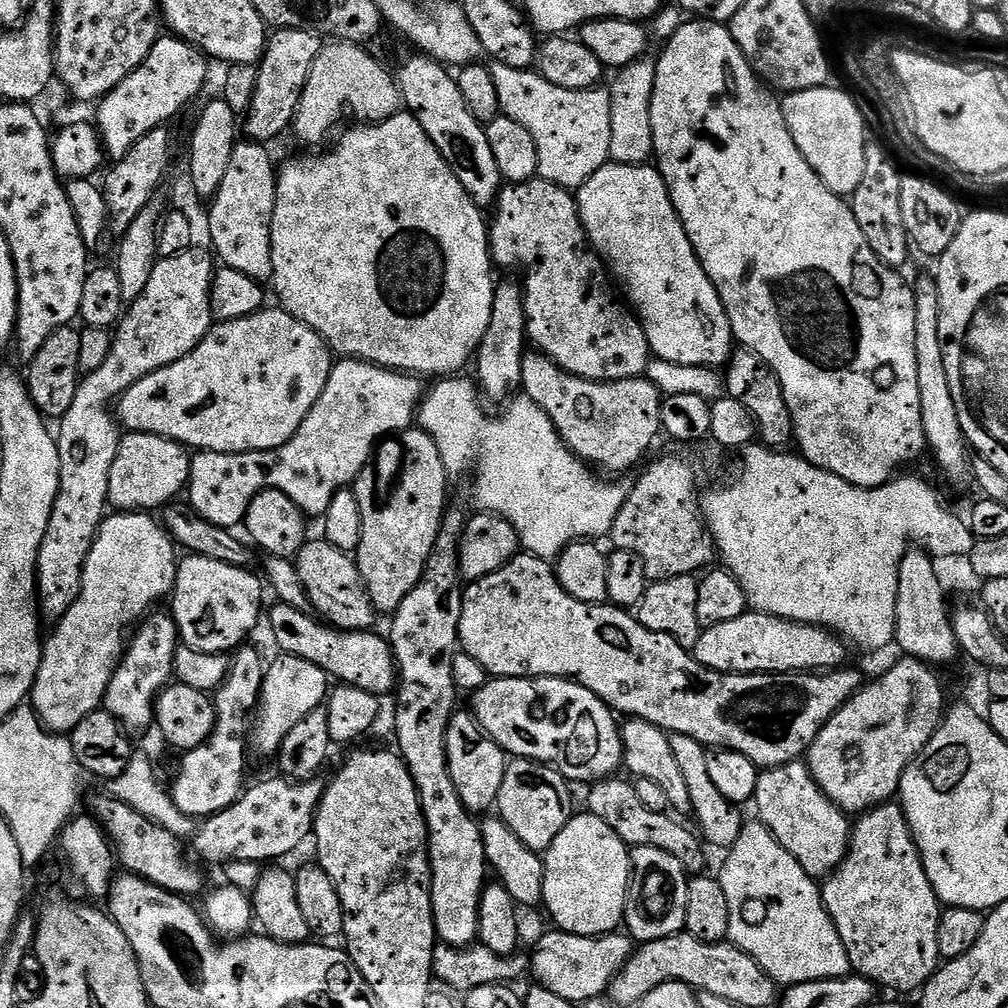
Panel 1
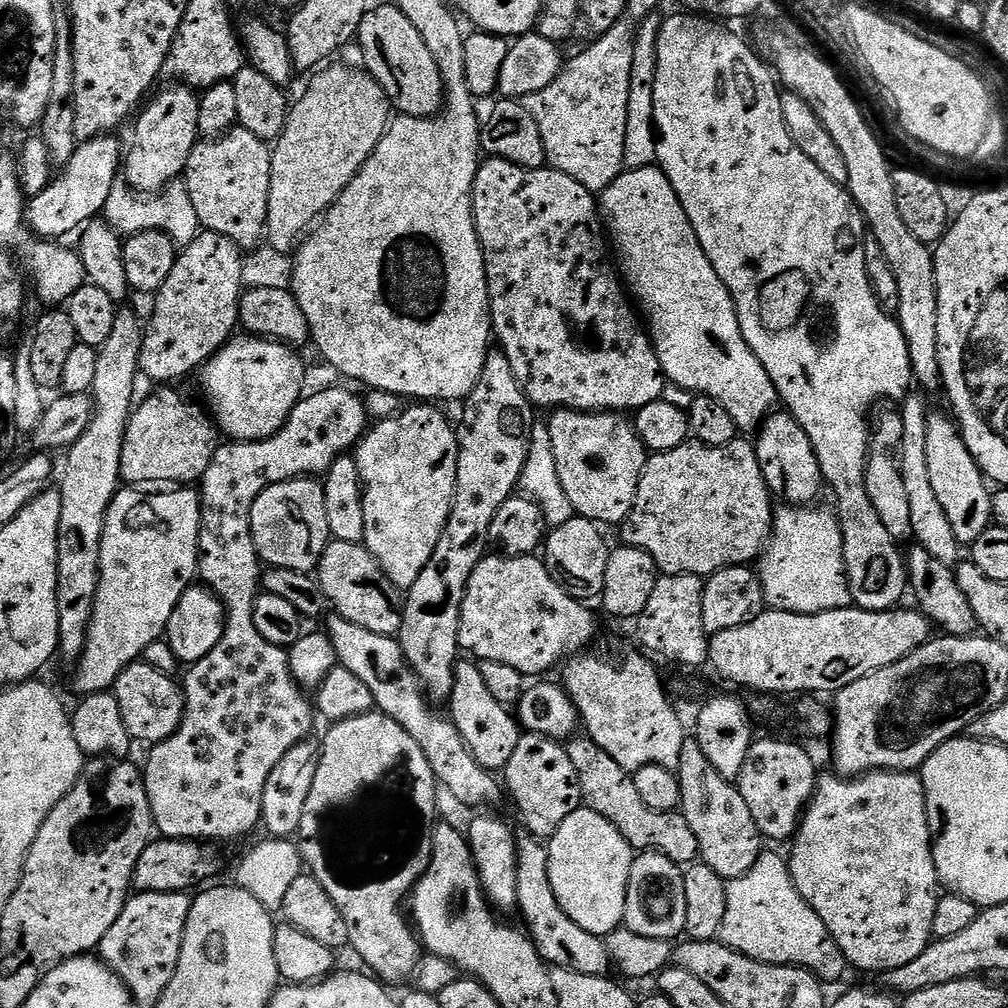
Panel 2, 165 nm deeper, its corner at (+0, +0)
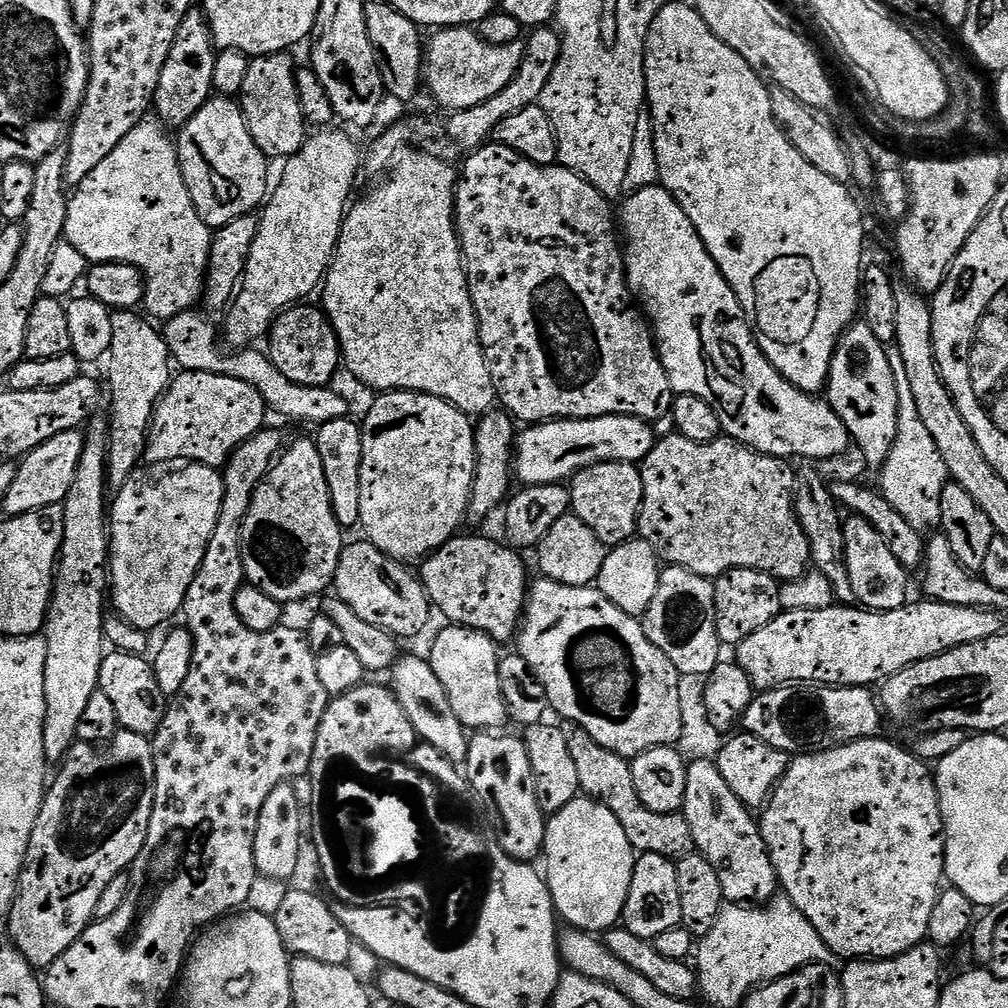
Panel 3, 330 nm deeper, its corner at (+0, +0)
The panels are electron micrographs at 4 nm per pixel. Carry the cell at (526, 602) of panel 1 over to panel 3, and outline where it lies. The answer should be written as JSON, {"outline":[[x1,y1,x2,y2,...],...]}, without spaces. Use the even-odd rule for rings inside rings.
{"outline":[[457,534,447,540,419,565,421,584,428,590,428,599,445,616,445,621,462,628,473,628,497,642,517,635,522,627,524,609,528,603,530,579,528,568,520,561,521,553,507,543,487,540,484,536]]}

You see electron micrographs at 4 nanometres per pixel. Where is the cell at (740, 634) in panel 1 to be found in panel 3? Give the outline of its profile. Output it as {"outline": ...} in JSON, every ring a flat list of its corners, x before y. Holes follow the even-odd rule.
{"outline":[[923,598,915,604,903,604,898,610,873,612,860,606,833,606,830,608,793,608,781,611,762,630,756,630,750,638,735,645,735,663,740,664,760,690,783,688,797,682,819,682,837,686,876,686,889,680,903,668,934,658,958,646,970,646,970,642,982,642,1005,631,1005,617,988,608,974,606,950,606,940,600]]}

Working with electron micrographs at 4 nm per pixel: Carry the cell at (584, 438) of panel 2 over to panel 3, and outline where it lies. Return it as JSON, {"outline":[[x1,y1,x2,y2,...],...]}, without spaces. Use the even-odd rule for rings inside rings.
{"outline":[[606,462,583,468,570,481,572,493,571,511,606,546,624,544,637,535,640,523,640,507,644,501,644,487,639,467,622,462]]}

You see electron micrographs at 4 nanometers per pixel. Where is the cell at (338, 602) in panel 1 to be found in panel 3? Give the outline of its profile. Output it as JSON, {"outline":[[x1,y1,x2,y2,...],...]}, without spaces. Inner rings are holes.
{"outline":[[359,539,344,545,336,571,335,595,346,602,358,618,370,622,370,626,378,626,397,638,418,635,428,624,430,601,427,588,415,571,407,572,401,561,392,560,367,539]]}

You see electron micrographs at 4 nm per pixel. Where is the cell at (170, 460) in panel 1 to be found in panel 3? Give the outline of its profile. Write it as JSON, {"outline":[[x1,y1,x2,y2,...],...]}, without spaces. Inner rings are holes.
{"outline":[[181,371,156,403,144,460,152,464,184,460,180,462,219,469,249,438,262,431,266,424,264,412,266,405,262,394,246,382,238,382,238,378]]}

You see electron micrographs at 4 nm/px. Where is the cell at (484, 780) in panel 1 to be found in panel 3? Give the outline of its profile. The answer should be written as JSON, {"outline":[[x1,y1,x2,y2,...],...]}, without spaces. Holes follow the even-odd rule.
{"outline":[[444,626,436,636,432,644,432,656,430,663,434,674,438,674,438,682,442,682,442,690,446,690,446,698,450,698,450,707,454,714,463,722,468,730,500,730,504,723,509,723,506,698,502,696,502,682,498,680,498,666,502,659,497,641,491,640,486,634,482,634,473,628,459,626]]}

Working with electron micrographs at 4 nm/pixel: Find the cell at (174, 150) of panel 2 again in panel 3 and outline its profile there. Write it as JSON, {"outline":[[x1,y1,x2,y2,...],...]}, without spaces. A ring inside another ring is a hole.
{"outline":[[194,6,186,14,186,18,182,18,182,26,178,26,178,34,170,46,170,54,166,57,166,66,162,66,162,74,158,74,154,112,161,124,172,130,179,130,186,122,190,122,190,118,194,118,194,114,198,114,198,110,202,110,202,106,214,92,214,62,217,55,218,49,212,40,210,22,203,7]]}

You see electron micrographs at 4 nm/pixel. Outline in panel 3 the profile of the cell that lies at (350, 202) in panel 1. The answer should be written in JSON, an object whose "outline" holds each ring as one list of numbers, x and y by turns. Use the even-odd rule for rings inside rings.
{"outline":[[407,156,380,182,385,184,349,207,336,255,322,285,322,311,340,339,343,363,366,387,377,388,375,391,380,394,425,392,448,400,469,418,479,418,493,411,497,398,484,361,480,324,470,298,460,236,456,233,458,168,436,156]]}

